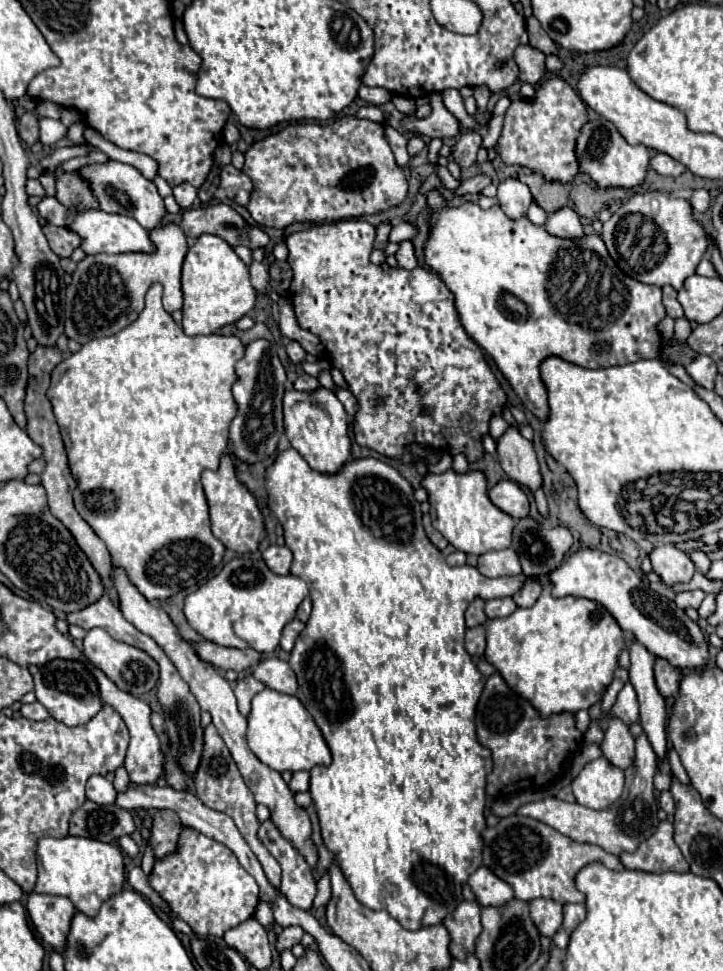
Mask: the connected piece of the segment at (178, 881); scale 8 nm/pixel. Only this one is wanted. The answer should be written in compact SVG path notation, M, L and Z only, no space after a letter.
M184 828L178 846L180 850L176 854L154 864L150 886L180 920L184 920L198 936L222 938L230 928L254 916L258 906L258 884L238 864L234 852L192 828Z

